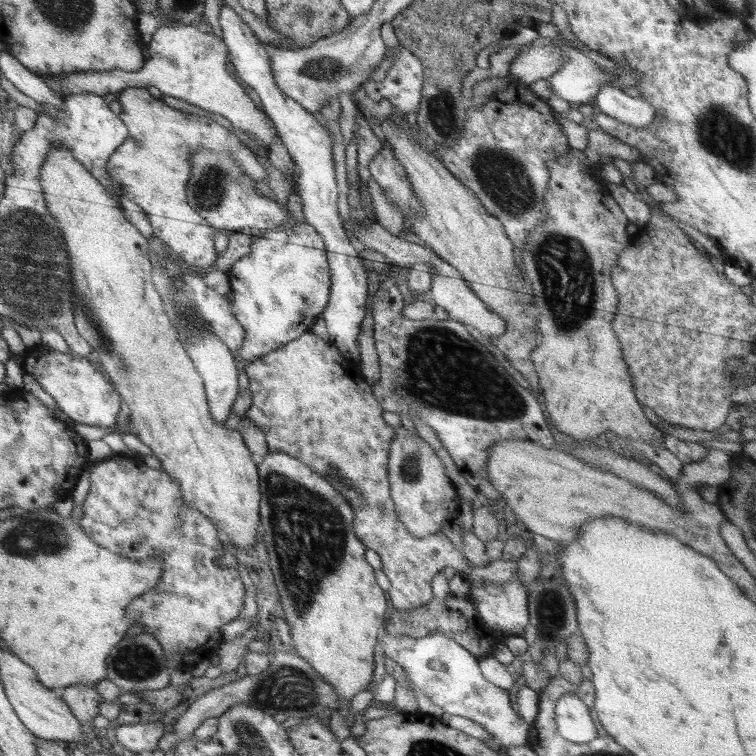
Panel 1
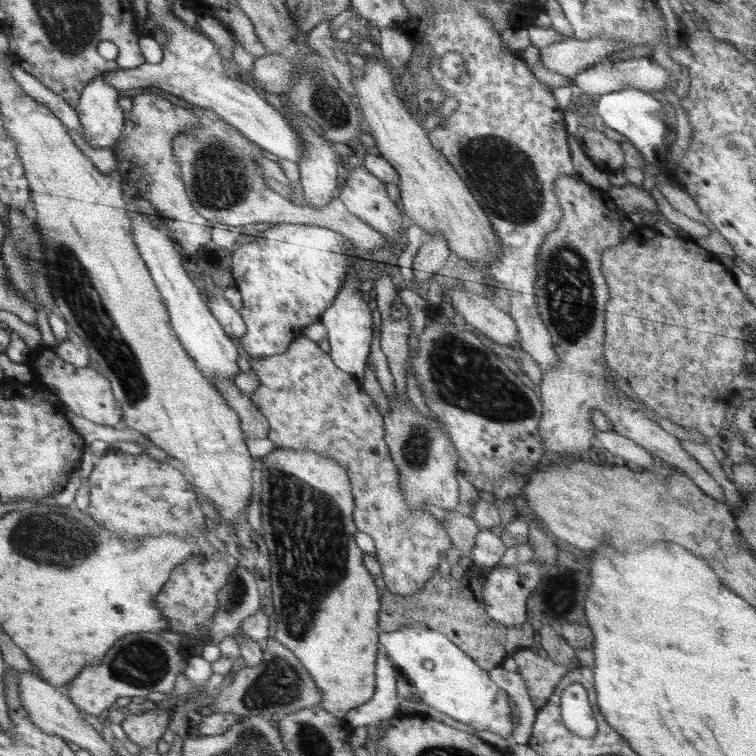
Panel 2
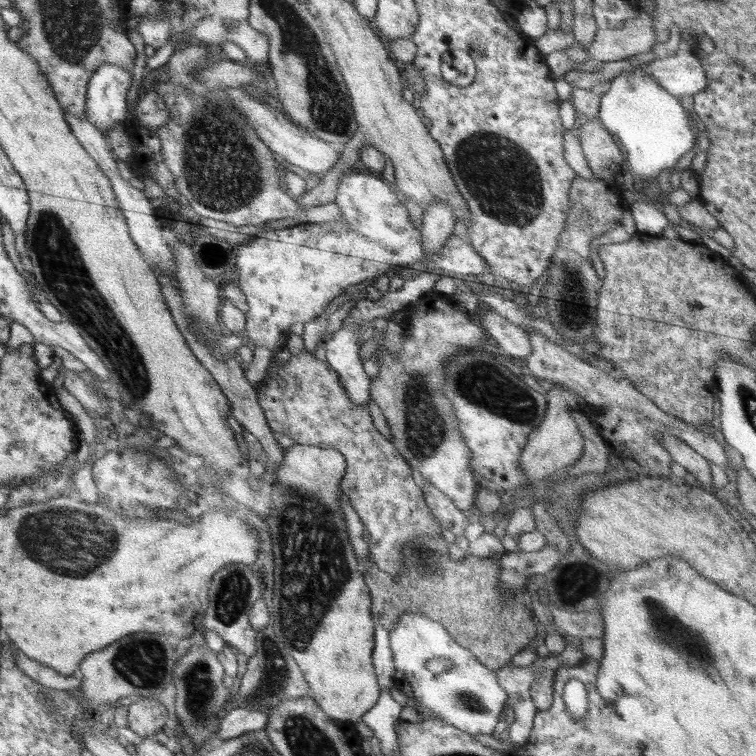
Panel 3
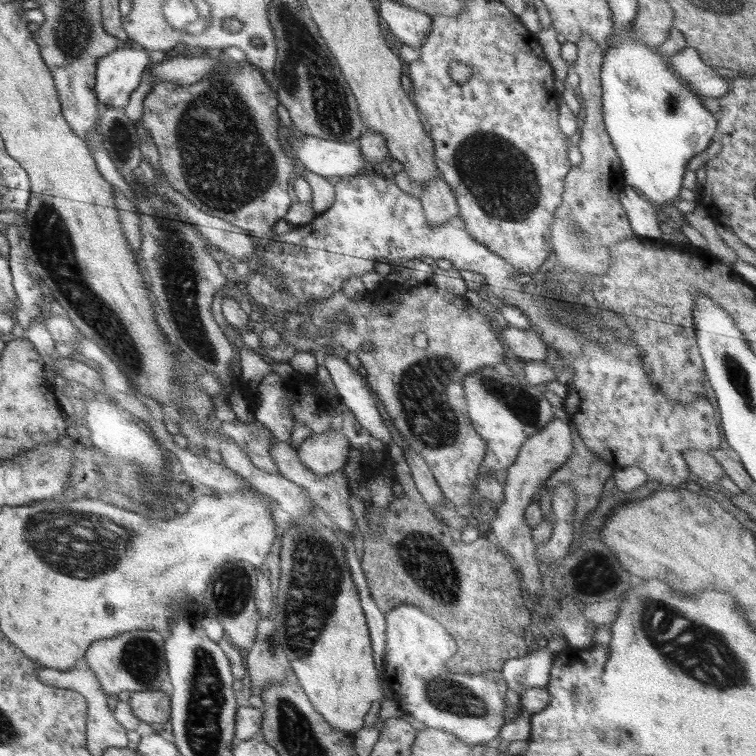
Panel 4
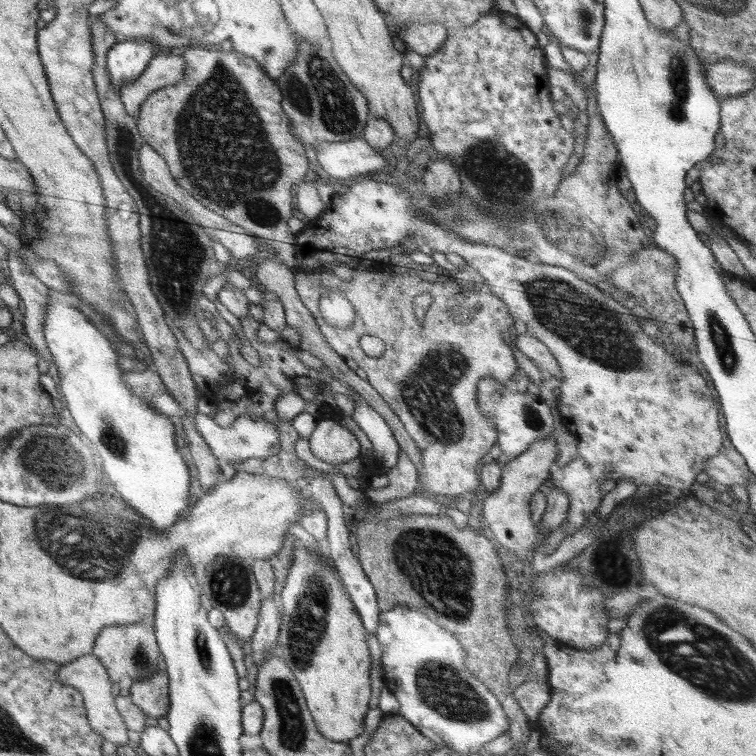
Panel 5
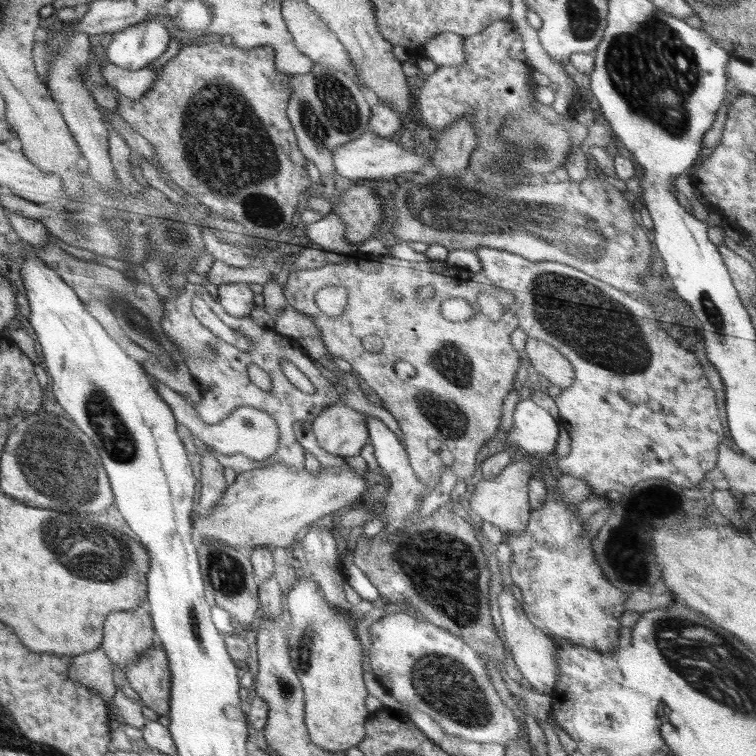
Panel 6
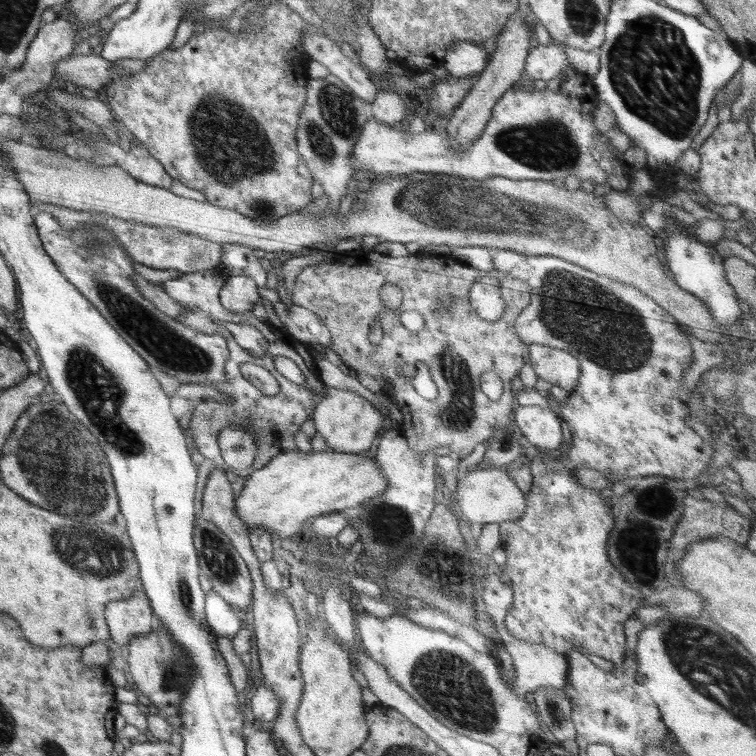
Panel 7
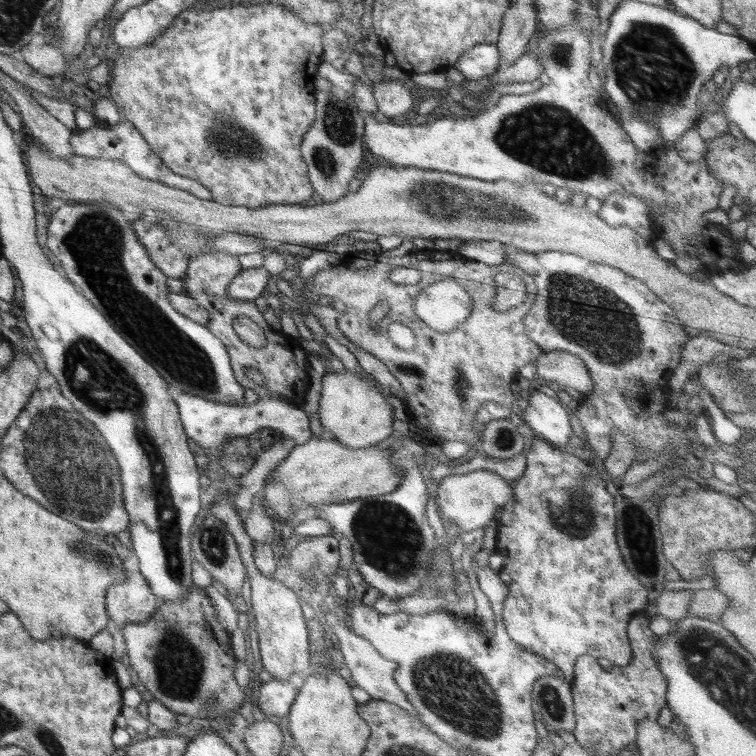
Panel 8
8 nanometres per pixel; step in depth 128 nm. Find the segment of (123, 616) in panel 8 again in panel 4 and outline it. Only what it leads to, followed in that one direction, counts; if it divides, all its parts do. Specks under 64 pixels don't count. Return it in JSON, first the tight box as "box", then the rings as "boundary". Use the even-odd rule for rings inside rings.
{"box":[83,630,167,694],"boundary":[[[129,630],[93,642],[84,653],[83,659],[96,675],[101,689],[106,694],[117,694],[124,690],[142,692],[159,690],[167,680],[165,639],[158,630]]]}

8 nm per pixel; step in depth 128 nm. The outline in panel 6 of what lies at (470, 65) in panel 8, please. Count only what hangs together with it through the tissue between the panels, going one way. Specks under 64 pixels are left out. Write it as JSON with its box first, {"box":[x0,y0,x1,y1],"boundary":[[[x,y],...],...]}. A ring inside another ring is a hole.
{"box":[425,32,465,66],"boundary":[[[445,32],[425,42],[425,56],[440,66],[461,65],[465,61],[463,36]]]}

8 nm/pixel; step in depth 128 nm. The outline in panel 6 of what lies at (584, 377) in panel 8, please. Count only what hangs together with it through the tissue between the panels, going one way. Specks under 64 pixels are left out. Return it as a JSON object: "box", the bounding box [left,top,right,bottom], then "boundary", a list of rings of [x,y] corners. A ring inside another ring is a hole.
{"box":[524,338,575,389],"boundary":[[[528,338],[524,352],[528,354],[532,367],[547,384],[566,389],[574,383],[575,371],[570,361],[550,344]]]}

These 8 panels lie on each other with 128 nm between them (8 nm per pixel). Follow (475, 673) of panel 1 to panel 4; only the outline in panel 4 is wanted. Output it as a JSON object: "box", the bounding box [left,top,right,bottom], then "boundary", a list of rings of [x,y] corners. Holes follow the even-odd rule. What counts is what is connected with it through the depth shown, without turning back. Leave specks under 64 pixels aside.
{"box":[383,605,507,745],"boundary":[[[402,605],[394,607],[390,612],[385,614],[386,620],[386,656],[384,667],[384,680],[383,682],[388,685],[388,688],[393,692],[394,702],[399,704],[406,716],[413,716],[414,718],[422,721],[427,727],[430,726],[435,729],[445,730],[454,734],[459,741],[464,741],[467,745],[482,745],[499,736],[499,732],[504,724],[504,710],[506,708],[505,697],[507,691],[506,681],[501,675],[501,671],[490,671],[480,675],[474,673],[452,673],[445,667],[445,662],[450,659],[457,658],[457,642],[451,634],[448,634],[446,628],[442,627],[436,620],[433,620],[425,612],[422,612],[418,607],[410,605]]]}

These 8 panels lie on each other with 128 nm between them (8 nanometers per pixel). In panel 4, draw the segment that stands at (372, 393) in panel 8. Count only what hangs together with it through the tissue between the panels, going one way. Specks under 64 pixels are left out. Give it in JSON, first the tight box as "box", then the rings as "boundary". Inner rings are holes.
{"box":[296,430,349,477],"boundary":[[[335,430],[314,434],[296,450],[300,462],[318,477],[346,468],[349,440]]]}

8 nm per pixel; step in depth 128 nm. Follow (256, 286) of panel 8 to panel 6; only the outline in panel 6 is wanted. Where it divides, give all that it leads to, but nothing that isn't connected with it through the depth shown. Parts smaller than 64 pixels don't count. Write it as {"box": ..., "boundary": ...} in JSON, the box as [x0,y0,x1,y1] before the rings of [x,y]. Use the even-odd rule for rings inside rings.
{"box":[218,282,256,317],"boundary":[[[246,282],[222,284],[218,292],[219,303],[234,317],[249,316],[250,311],[256,308],[253,301],[256,294]]]}

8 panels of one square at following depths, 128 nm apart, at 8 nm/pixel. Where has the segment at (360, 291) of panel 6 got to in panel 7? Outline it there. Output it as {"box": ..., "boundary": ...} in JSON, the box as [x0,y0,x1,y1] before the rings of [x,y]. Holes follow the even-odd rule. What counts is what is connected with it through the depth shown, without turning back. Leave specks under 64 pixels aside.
{"box":[292,254,530,460],"boundary":[[[445,254],[443,261],[437,257],[419,260],[415,255],[386,258],[382,256],[382,262],[379,263],[349,257],[346,262],[320,263],[303,268],[294,281],[292,304],[314,312],[332,336],[332,343],[327,347],[342,359],[343,365],[376,379],[382,390],[387,392],[387,396],[392,398],[392,403],[399,406],[402,424],[398,428],[412,450],[424,452],[425,450],[447,449],[461,460],[472,454],[472,450],[480,442],[488,441],[496,428],[506,427],[512,421],[514,414],[512,403],[515,395],[511,389],[511,381],[519,376],[519,372],[525,364],[524,354],[529,352],[528,344],[522,342],[515,331],[516,318],[526,310],[530,302],[529,286],[521,280],[502,276],[500,287],[505,302],[505,311],[501,318],[490,322],[480,318],[472,310],[468,298],[473,283],[478,277],[483,277],[486,274],[488,273],[483,270],[476,270],[476,268],[452,258],[451,254]],[[384,284],[394,284],[402,290],[403,299],[398,304],[398,308],[396,305],[396,310],[388,309],[380,300],[378,291]],[[447,294],[451,294],[453,308],[452,312],[445,313],[437,309],[435,301]],[[406,310],[420,313],[425,322],[422,331],[412,332],[402,325],[400,314]],[[374,322],[380,322],[383,330],[382,342],[378,346],[368,340],[370,326]],[[419,363],[425,364],[429,368],[432,384],[438,387],[438,396],[434,400],[425,400],[412,387]],[[490,371],[495,372],[504,383],[502,395],[498,400],[490,400],[481,390],[480,377]]]}

